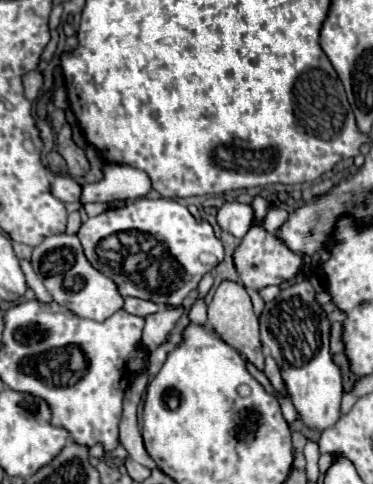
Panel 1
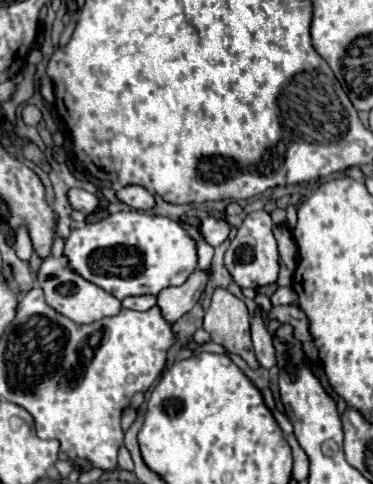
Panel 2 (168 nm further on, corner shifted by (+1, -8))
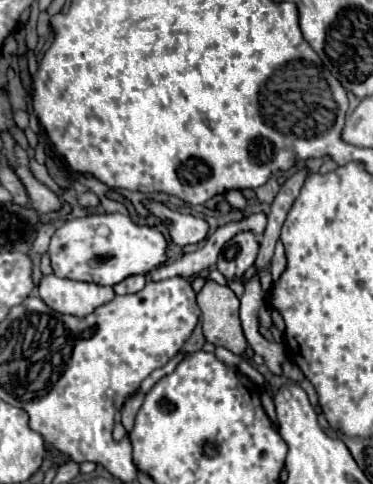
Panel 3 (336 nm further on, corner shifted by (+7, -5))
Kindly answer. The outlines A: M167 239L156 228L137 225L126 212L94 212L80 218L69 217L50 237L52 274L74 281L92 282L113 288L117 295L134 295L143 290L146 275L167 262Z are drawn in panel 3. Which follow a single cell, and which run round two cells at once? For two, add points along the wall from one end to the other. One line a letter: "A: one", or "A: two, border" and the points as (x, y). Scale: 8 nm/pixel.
A: two, border (145, 276), (133, 274), (117, 282), (112, 287)

